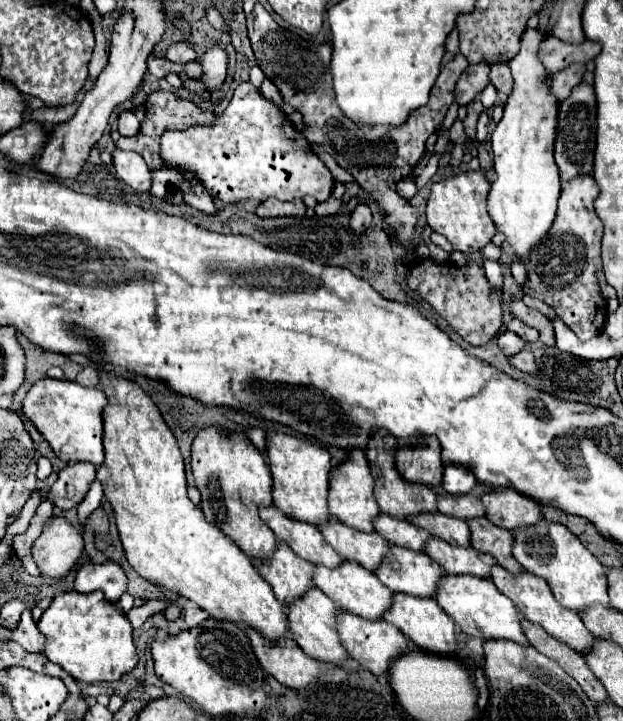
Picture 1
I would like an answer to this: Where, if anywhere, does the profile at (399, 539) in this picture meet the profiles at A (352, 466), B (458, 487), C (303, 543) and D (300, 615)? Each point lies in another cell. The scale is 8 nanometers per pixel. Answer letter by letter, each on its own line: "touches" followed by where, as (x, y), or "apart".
A: touches (373, 520)
B: apart
C: apart
D: apart

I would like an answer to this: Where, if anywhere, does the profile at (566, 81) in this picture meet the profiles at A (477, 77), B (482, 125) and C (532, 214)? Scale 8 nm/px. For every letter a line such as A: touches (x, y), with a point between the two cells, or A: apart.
A: apart
B: apart
C: touches (551, 92)

